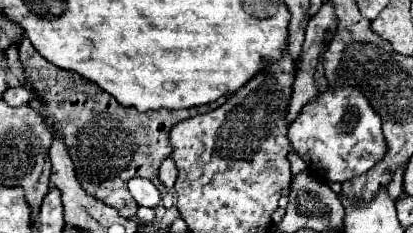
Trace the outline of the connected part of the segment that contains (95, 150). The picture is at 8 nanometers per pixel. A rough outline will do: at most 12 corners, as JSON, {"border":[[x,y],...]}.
{"border":[[29,39],[21,63],[83,189],[121,217],[127,189],[160,190],[167,131],[219,107],[125,107],[53,67]]}

